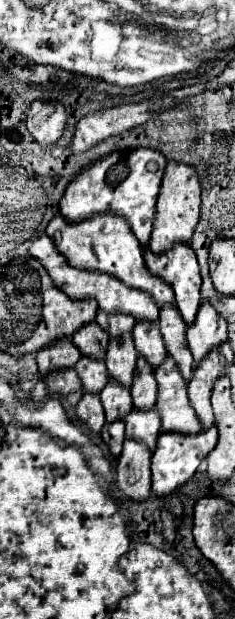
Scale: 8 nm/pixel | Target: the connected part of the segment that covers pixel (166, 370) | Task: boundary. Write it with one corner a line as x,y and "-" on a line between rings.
165,358
155,370
155,378
159,384
155,408
161,416
161,432
175,432
183,436
199,434
203,428
199,426
199,418
189,404
187,382
183,382
179,370
175,370
175,362

